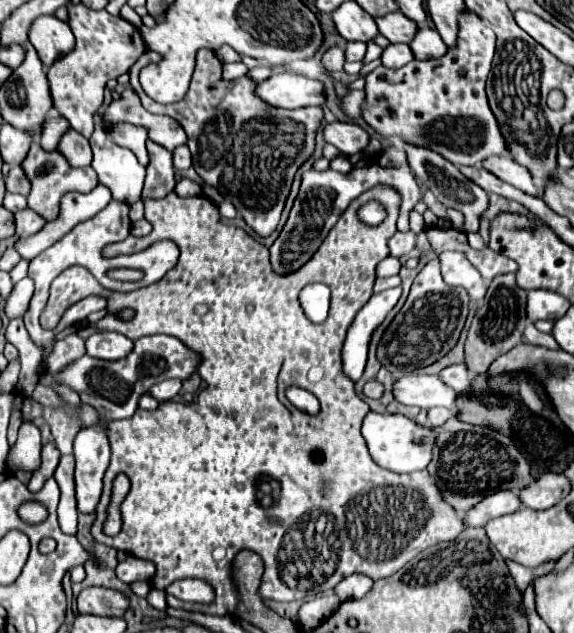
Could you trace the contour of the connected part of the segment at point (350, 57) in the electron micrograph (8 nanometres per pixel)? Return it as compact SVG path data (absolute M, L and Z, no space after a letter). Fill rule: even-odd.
M346 43L344 53L346 61L362 61L362 55L366 53L366 43Z

